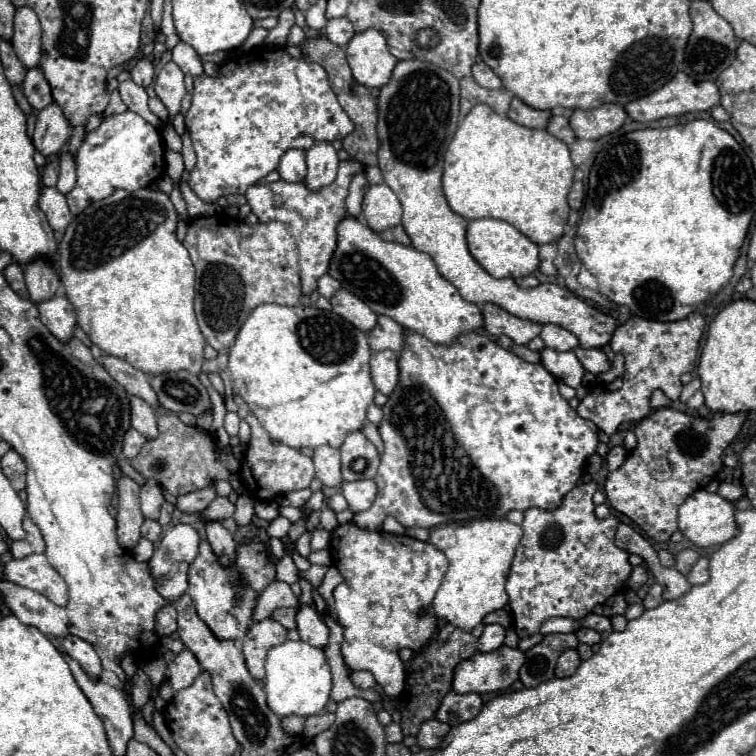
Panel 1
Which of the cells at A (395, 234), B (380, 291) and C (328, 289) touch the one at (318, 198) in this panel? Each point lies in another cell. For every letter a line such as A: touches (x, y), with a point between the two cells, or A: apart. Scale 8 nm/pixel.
A: apart
B: touches (336, 242)
C: touches (318, 279)

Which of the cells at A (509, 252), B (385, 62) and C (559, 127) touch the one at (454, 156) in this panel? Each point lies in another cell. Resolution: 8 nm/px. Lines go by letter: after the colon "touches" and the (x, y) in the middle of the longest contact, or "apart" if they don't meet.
A: touches (510, 224)
B: apart
C: touches (556, 136)

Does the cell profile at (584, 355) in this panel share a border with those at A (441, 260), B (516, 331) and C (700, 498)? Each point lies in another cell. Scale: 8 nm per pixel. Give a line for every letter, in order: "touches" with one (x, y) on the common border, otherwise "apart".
A: touches (590, 348)
B: apart
C: apart

